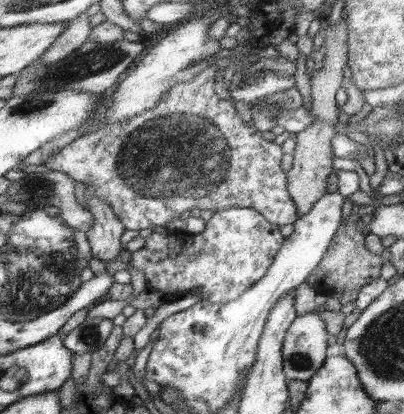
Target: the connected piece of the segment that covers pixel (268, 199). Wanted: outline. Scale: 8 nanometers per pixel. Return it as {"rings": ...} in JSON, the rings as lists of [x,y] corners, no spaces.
{"rings":[[[220,63],[211,64],[206,67],[205,70],[199,72],[196,78],[190,79],[186,82],[179,82],[175,87],[167,90],[159,103],[141,112],[138,116],[130,117],[125,121],[115,122],[114,124],[105,124],[97,131],[83,133],[75,141],[67,144],[63,149],[56,152],[55,155],[48,157],[48,160],[44,163],[48,168],[66,173],[74,181],[78,181],[87,186],[87,192],[93,194],[93,196],[103,200],[107,206],[111,207],[111,210],[115,212],[115,216],[119,218],[123,226],[127,230],[140,231],[142,229],[154,228],[155,226],[166,227],[168,223],[177,220],[180,214],[185,211],[193,209],[209,210],[213,212],[222,211],[231,207],[239,208],[251,208],[263,215],[267,222],[275,224],[275,226],[284,226],[295,223],[299,214],[297,214],[297,206],[293,200],[290,199],[288,187],[288,179],[286,173],[280,168],[281,157],[283,157],[283,151],[281,145],[276,142],[265,140],[261,136],[261,132],[255,129],[255,126],[245,125],[241,116],[230,101],[221,99],[214,90],[214,78],[219,70]]]}

